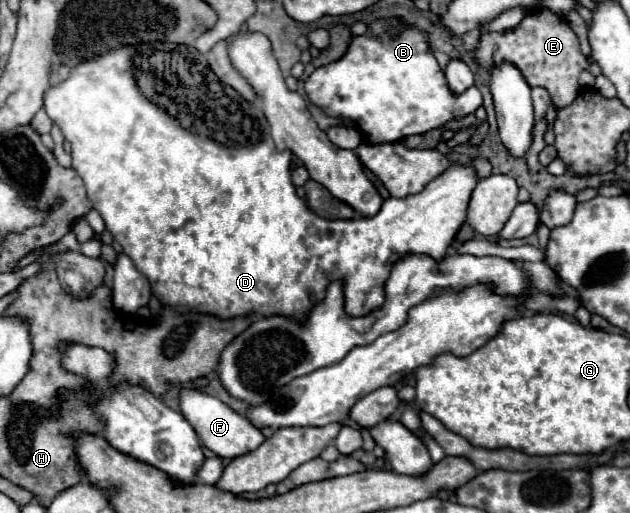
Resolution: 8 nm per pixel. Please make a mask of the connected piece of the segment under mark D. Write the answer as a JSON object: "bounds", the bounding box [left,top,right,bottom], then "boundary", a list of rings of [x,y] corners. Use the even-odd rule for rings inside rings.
{"bounds":[44,44,478,320],"boundary":[[[144,44],[144,46],[120,46],[114,50],[106,50],[98,56],[92,56],[90,60],[80,62],[78,66],[70,68],[70,76],[66,80],[62,80],[56,86],[50,86],[46,90],[44,96],[44,110],[48,114],[48,118],[62,130],[64,138],[70,142],[72,146],[72,168],[78,172],[78,176],[84,180],[86,184],[86,194],[88,200],[92,202],[94,210],[98,210],[98,214],[102,216],[102,220],[106,222],[106,228],[112,232],[114,240],[124,248],[124,252],[132,258],[134,266],[138,272],[142,272],[152,286],[152,294],[160,298],[162,304],[180,308],[180,310],[194,310],[194,312],[212,312],[214,316],[244,316],[244,312],[256,312],[256,316],[274,316],[274,314],[282,314],[282,316],[292,316],[294,320],[304,320],[304,316],[308,314],[308,310],[324,298],[326,286],[334,280],[334,278],[342,278],[346,282],[344,294],[346,294],[346,312],[352,316],[364,316],[376,308],[380,308],[380,304],[384,302],[384,282],[390,276],[390,268],[396,260],[408,256],[408,254],[428,254],[436,260],[442,260],[446,254],[446,248],[450,246],[454,234],[458,232],[458,228],[462,226],[462,222],[466,220],[466,208],[468,208],[468,200],[472,194],[472,188],[478,182],[478,176],[474,172],[472,166],[460,166],[460,164],[452,164],[442,176],[438,176],[436,180],[432,180],[420,194],[416,196],[408,196],[408,198],[388,198],[384,200],[380,212],[376,216],[370,218],[352,218],[352,220],[324,220],[320,216],[316,216],[302,198],[298,198],[296,188],[290,180],[290,158],[292,152],[290,150],[282,150],[278,152],[274,146],[274,140],[270,136],[270,128],[268,128],[268,120],[264,116],[264,112],[260,110],[258,104],[250,104],[246,102],[234,88],[222,84],[216,74],[210,70],[204,54],[200,54],[192,44],[174,44],[172,46],[172,54],[176,54],[174,58],[178,60],[178,76],[180,80],[190,88],[196,86],[198,90],[198,110],[196,110],[196,126],[184,128],[180,126],[180,122],[176,118],[172,118],[164,108],[160,108],[158,104],[152,104],[138,88],[134,72],[132,72],[132,56],[134,52],[148,52],[148,48],[160,48],[160,44]]]}

